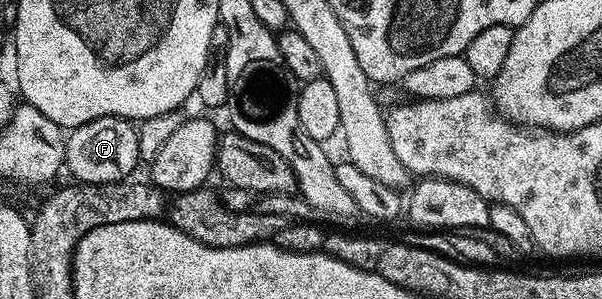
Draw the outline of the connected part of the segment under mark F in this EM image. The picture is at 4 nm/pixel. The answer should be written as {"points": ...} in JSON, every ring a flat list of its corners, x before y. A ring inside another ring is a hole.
{"points":[[98,118,84,126,76,126,66,135,66,173,71,173,76,183,105,184,130,179,135,166,140,165,137,152,138,129,125,118]]}

